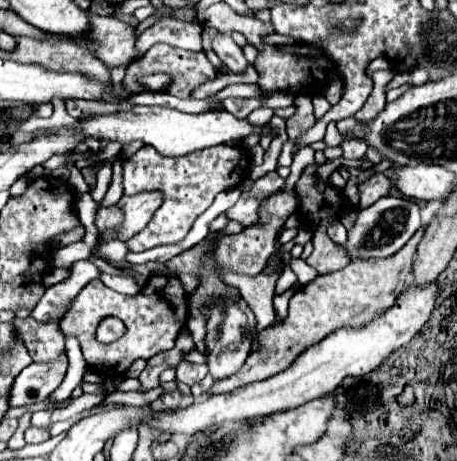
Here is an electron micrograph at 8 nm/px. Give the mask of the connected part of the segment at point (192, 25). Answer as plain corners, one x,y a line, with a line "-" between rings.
197,16
193,20
163,18
135,40
135,48
139,56
143,56
157,42
165,42
183,50
201,50
201,32
203,24

